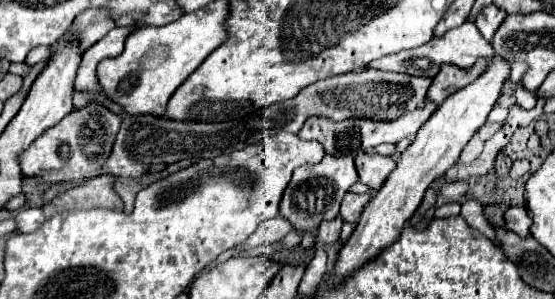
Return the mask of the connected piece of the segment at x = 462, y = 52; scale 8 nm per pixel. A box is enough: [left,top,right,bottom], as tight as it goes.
[370,23,492,77]

